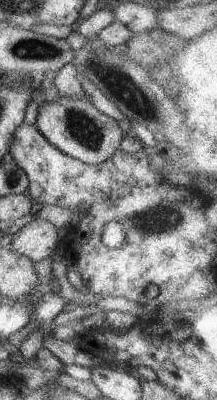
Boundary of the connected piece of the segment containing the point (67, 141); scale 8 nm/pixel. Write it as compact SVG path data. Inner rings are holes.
M57 92L51 93L49 99L40 105L34 125L65 155L94 166L112 158L120 150L125 134L119 128L119 121L99 112L88 97L73 99Z

